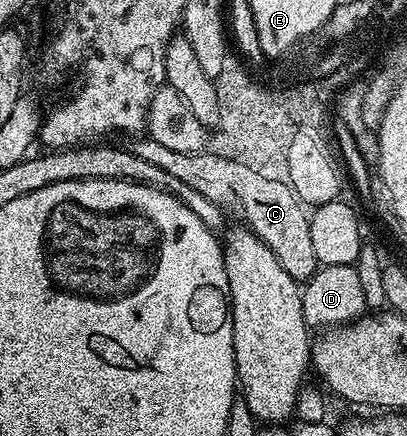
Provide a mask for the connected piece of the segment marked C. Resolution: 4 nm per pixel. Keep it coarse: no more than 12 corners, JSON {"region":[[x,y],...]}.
{"region":[[143,134],[145,162],[235,204],[294,280],[317,267],[308,209],[290,184],[218,151],[183,154]]}

